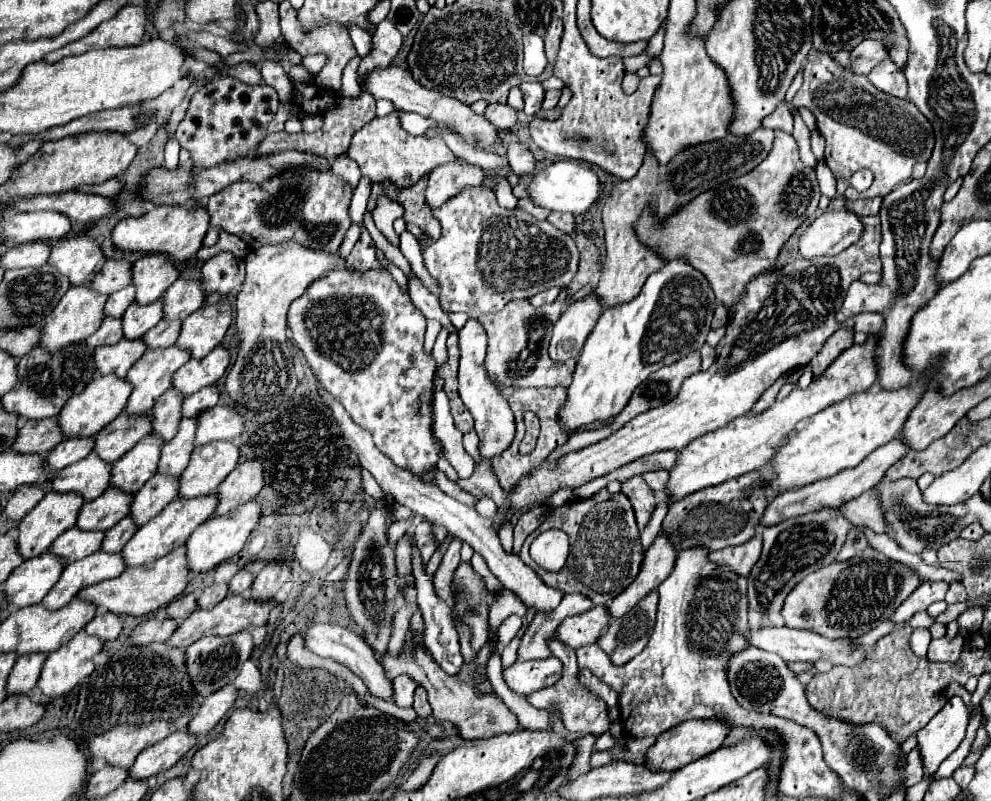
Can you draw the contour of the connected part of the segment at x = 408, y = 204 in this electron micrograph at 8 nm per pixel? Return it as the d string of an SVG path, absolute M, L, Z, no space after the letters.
M427 176L421 178L421 182L417 182L415 186L407 188L407 190L397 190L389 182L385 182L385 184L373 184L373 190L371 190L371 198L369 198L367 208L373 210L375 198L381 192L387 194L387 196L393 196L395 200L401 200L401 204L405 208L405 216L403 216L405 222L417 224L423 232L427 232L433 240L437 240L441 236L441 228L439 228L437 220L433 218L429 206L425 204L425 184L427 184Z

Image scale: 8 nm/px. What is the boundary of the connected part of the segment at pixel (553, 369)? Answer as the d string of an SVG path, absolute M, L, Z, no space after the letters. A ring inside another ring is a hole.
M565 292L555 302L545 304L541 308L533 308L529 300L511 300L501 312L481 314L477 318L489 336L485 370L487 370L487 376L497 386L515 386L515 388L569 386L575 360L567 360L565 364L553 364L553 360L549 360L549 354L547 354L549 336L551 336L553 324L561 316L563 304L567 304ZM519 352L531 352L531 354L519 354Z

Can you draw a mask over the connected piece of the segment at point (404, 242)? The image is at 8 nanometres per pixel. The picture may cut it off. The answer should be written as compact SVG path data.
M407 230L401 234L401 252L403 252L403 256L409 260L411 270L423 280L423 284L429 288L429 292L437 296L437 286L433 284L433 280L429 280L429 274L425 272L423 256L421 256L421 248L419 248L415 236L413 236L411 232L407 232Z

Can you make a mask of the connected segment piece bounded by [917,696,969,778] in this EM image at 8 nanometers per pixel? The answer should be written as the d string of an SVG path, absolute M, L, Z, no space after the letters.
M959 696L947 700L921 732L917 732L917 750L923 760L925 778L933 778L939 764L961 744L969 724L969 712Z

